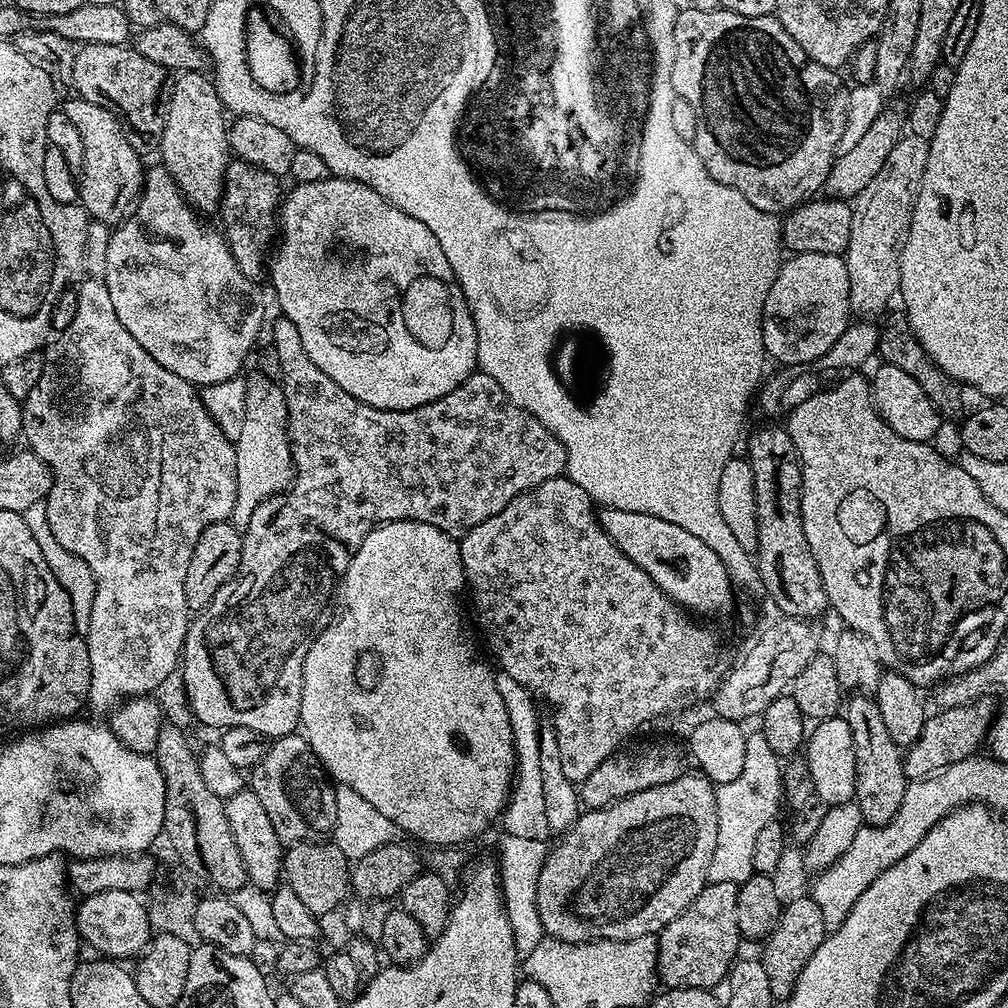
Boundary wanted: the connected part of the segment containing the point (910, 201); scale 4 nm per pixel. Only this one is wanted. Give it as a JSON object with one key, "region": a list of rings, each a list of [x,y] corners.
{"region":[[[905,134],[901,136],[900,141],[898,142],[898,146],[894,146],[894,150],[890,150],[890,155],[886,157],[886,163],[882,165],[882,170],[878,170],[878,174],[874,174],[874,178],[870,178],[870,182],[866,186],[866,190],[862,190],[859,192],[859,194],[854,197],[854,203],[852,204],[852,225],[850,226],[850,242],[848,243],[848,251],[846,255],[844,256],[844,265],[848,268],[848,277],[850,278],[850,302],[852,303],[852,312],[858,314],[858,312],[861,312],[861,317],[864,318],[872,318],[872,315],[875,314],[875,312],[880,312],[883,310],[884,307],[887,306],[888,303],[891,302],[892,296],[893,300],[894,297],[899,293],[900,291],[900,259],[902,258],[902,250],[906,246],[906,238],[910,234],[910,222],[912,221],[912,211],[914,210],[914,202],[918,198],[918,190],[920,189],[920,183],[922,182],[922,174],[926,170],[926,158],[928,157],[928,145],[929,141],[923,140],[922,138],[918,138],[917,136],[911,135],[911,134]]]}

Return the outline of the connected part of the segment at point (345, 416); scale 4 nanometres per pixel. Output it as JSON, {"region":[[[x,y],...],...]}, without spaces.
{"region":[[[282,314],[277,315],[277,320],[272,324],[272,343],[270,348],[278,356],[278,364],[281,367],[280,376],[282,377],[282,387],[286,394],[286,410],[288,411],[288,441],[292,447],[292,467],[294,475],[291,484],[288,485],[283,494],[272,496],[269,500],[264,500],[250,514],[248,527],[243,529],[244,545],[242,546],[242,558],[240,568],[236,571],[236,577],[226,586],[214,594],[214,598],[206,607],[199,609],[191,617],[188,625],[188,633],[184,639],[184,650],[182,653],[182,672],[184,668],[184,692],[188,695],[188,704],[192,707],[192,712],[208,728],[223,730],[234,726],[246,726],[246,730],[258,730],[266,738],[277,736],[293,735],[300,728],[300,711],[302,710],[302,686],[304,685],[304,663],[306,654],[310,650],[312,643],[322,634],[322,630],[332,619],[334,612],[334,597],[337,595],[340,582],[343,580],[346,570],[352,561],[352,554],[362,546],[366,534],[370,534],[381,524],[388,524],[391,520],[413,520],[434,526],[442,530],[447,536],[459,538],[468,532],[478,522],[486,522],[486,518],[494,518],[498,510],[502,510],[518,494],[538,486],[555,476],[565,475],[566,472],[566,450],[534,414],[522,410],[490,378],[490,374],[479,370],[472,373],[450,394],[430,402],[426,406],[418,406],[410,410],[382,410],[374,406],[366,406],[366,402],[358,402],[338,382],[332,381],[306,354],[306,346],[302,346],[302,338],[298,338],[298,329],[294,327],[294,322],[290,322]]]}

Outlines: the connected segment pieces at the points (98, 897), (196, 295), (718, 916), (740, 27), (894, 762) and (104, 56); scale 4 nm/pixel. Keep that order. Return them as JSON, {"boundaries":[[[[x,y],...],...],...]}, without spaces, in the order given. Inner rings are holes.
{"boundaries":[[[[102,890],[92,896],[84,896],[75,905],[76,929],[80,931],[80,939],[85,945],[100,951],[99,955],[111,958],[116,962],[128,962],[139,957],[147,948],[154,931],[149,916],[149,905],[140,901],[135,892],[126,890]],[[132,956],[132,957],[131,957]]],[[[163,166],[149,167],[144,173],[144,186],[136,198],[132,211],[112,228],[110,250],[106,253],[106,274],[102,279],[106,290],[110,290],[114,314],[118,314],[122,326],[126,326],[126,330],[130,330],[130,334],[137,340],[138,346],[142,346],[142,350],[146,350],[146,354],[150,354],[150,358],[154,358],[154,362],[158,362],[158,366],[166,366],[166,370],[170,370],[170,374],[178,374],[178,378],[197,386],[207,386],[226,382],[234,376],[241,375],[240,367],[243,366],[244,359],[251,354],[252,347],[255,346],[256,339],[260,336],[260,327],[264,324],[264,296],[260,293],[261,285],[255,280],[246,278],[246,274],[242,274],[242,270],[238,270],[238,262],[234,262],[223,235],[215,227],[213,227],[214,229],[207,228],[199,219],[203,220],[196,209],[185,202],[184,196],[176,185],[176,179]]],[[[709,882],[704,889],[674,918],[674,922],[666,925],[660,933],[656,942],[656,975],[659,983],[665,989],[670,988],[706,988],[715,989],[716,983],[723,981],[732,969],[737,959],[742,937],[738,930],[738,890],[740,885],[734,882]]],[[[688,6],[685,12],[683,9],[676,13],[674,42],[676,43],[676,57],[672,67],[672,91],[677,96],[686,98],[686,102],[694,106],[694,114],[698,114],[698,134],[694,147],[702,166],[706,166],[710,178],[722,182],[722,186],[730,186],[738,190],[738,194],[742,194],[742,198],[746,198],[750,206],[758,206],[758,210],[763,212],[784,214],[796,205],[813,199],[824,187],[832,164],[838,155],[838,149],[841,147],[840,139],[848,128],[850,88],[849,85],[846,86],[840,81],[841,73],[811,60],[802,50],[802,46],[798,46],[798,42],[794,42],[794,38],[786,34],[786,30],[780,25],[775,15],[747,16],[729,12],[727,8],[722,7],[714,10],[698,10],[693,6]]],[[[849,695],[843,705],[842,715],[850,726],[850,738],[854,738],[854,770],[856,771],[854,802],[858,810],[862,810],[865,825],[882,827],[898,813],[909,783],[909,778],[904,773],[901,745],[896,744],[894,738],[890,738],[886,730],[886,722],[882,719],[882,710],[878,710],[878,702],[871,695]]],[[[81,44],[76,48],[74,78],[75,95],[86,102],[106,106],[115,112],[133,133],[141,132],[152,142],[159,141],[164,129],[162,97],[166,92],[166,73],[162,66],[142,58],[135,47],[120,45]]]]}

